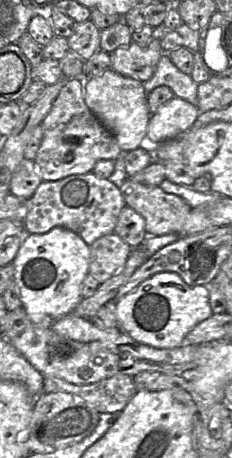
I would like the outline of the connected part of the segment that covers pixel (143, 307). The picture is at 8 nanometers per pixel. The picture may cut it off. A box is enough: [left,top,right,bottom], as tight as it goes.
[113,272,213,348]

